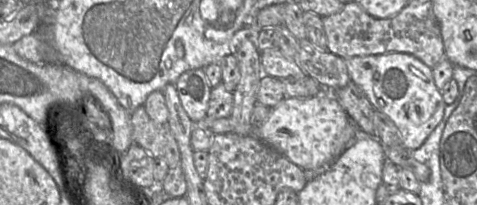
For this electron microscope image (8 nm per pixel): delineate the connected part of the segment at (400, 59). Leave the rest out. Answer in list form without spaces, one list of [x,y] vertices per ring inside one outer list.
[[[399,52],[356,56],[345,59],[345,64],[350,79],[365,93],[374,109],[387,115],[396,125],[406,149],[419,148],[442,120],[446,104],[435,85],[433,71],[415,56]]]

